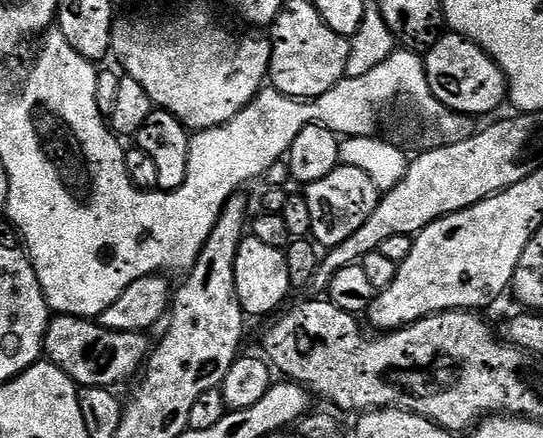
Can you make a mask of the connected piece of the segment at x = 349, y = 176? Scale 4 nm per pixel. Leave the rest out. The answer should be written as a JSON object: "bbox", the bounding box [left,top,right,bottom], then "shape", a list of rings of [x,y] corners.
{"bbox":[304,165,380,249],"shape":[[[343,165],[328,173],[328,177],[323,177],[321,181],[309,184],[304,194],[312,216],[310,235],[313,242],[322,249],[348,241],[348,237],[352,237],[352,233],[356,233],[356,229],[360,229],[360,225],[372,217],[380,198],[380,190],[368,173],[364,173],[363,169]]]}

